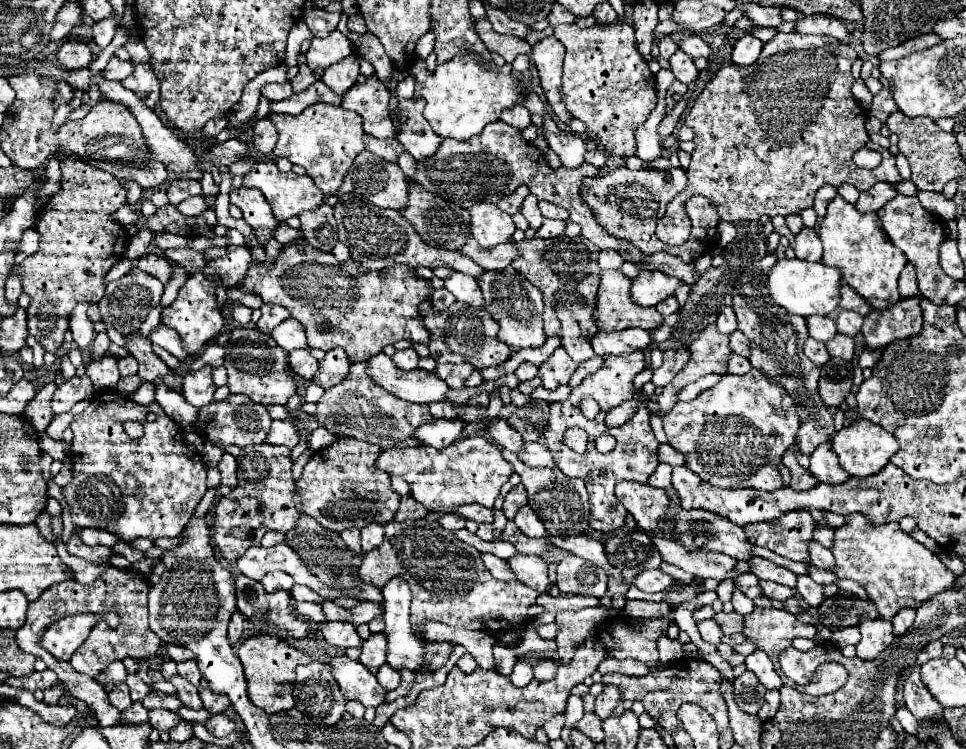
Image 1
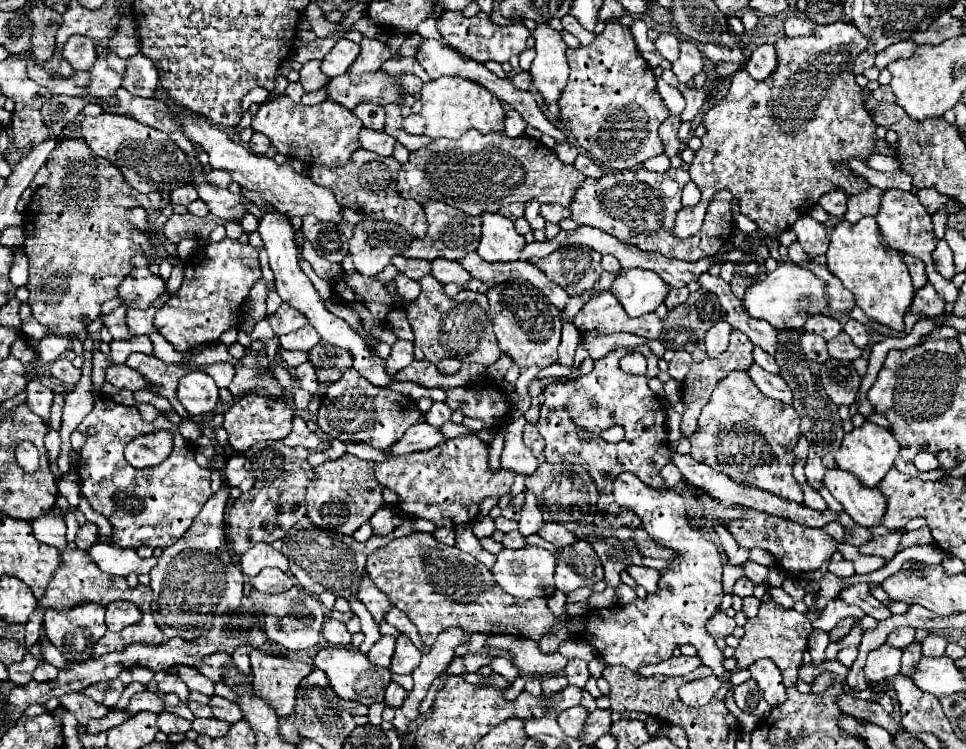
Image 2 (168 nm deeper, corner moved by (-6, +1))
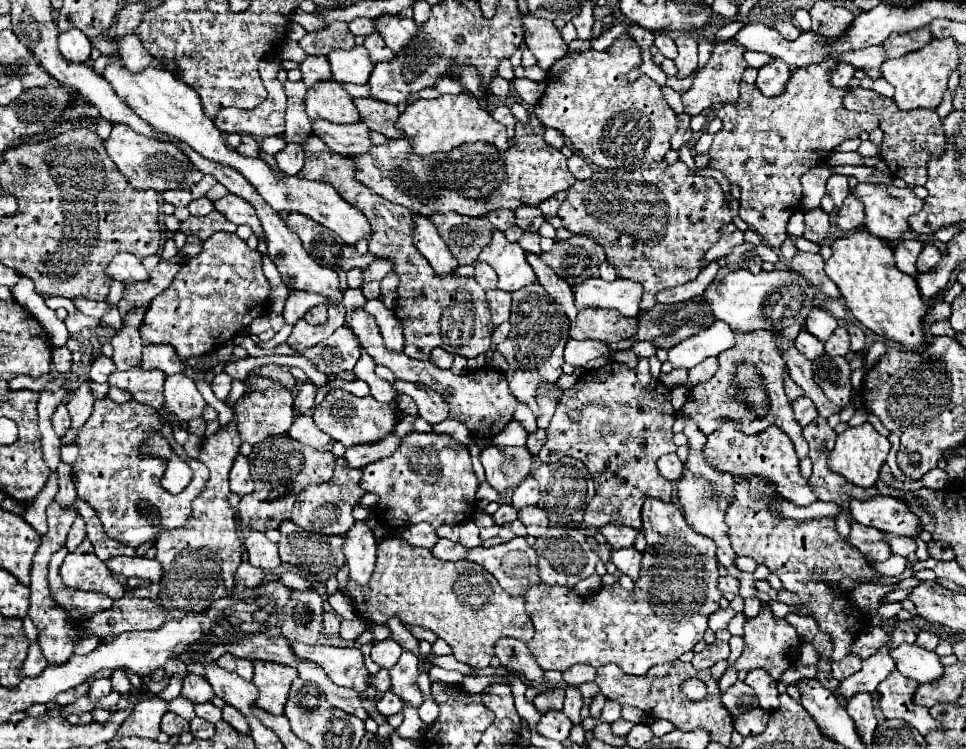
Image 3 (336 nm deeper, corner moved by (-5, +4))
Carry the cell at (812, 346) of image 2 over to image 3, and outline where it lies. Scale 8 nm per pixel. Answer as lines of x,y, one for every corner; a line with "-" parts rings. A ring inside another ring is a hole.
805,328
799,332
797,340
795,340
795,348
809,360
815,360
823,354
823,342
819,342
813,334
809,334

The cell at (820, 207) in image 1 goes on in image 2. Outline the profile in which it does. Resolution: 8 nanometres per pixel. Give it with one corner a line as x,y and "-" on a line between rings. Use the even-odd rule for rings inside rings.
836,189
836,191
824,193
818,203
822,205
822,209
824,209
826,213
836,215
836,217
842,217
842,215
846,213
846,201
848,201
846,193
844,193
842,189

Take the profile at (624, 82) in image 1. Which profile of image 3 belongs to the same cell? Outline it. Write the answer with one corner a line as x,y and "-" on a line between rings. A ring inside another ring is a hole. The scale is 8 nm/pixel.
621,34
605,52
581,52
581,54
567,54
565,58
557,60
553,68
547,72
545,78
545,94
535,104
535,116
539,122
547,128
559,130
573,148
593,162
597,168
617,168
623,158
639,160
639,162
661,162
671,150
671,136
677,132
677,114
669,108
669,104
663,100
661,86
651,80
649,76
641,74
635,82
627,80
627,74
633,68
641,66
641,48
629,34

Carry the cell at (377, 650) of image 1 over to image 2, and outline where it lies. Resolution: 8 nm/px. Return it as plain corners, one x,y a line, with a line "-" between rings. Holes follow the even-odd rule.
382,635
380,641
368,653
370,663
374,663
378,667
390,667
390,661
394,655
394,643
396,643
396,639
392,635

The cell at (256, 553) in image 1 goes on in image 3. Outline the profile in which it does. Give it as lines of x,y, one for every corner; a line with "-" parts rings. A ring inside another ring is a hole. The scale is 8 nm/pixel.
251,532
245,544
249,552
249,564
263,570
275,570
281,564
277,544
269,542
263,532

